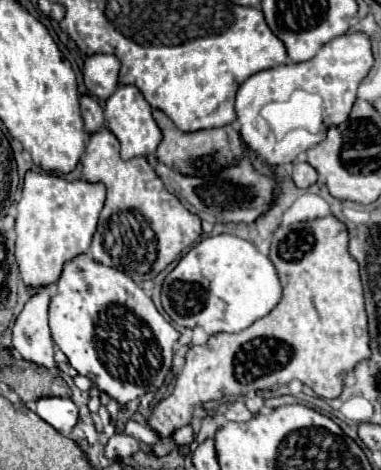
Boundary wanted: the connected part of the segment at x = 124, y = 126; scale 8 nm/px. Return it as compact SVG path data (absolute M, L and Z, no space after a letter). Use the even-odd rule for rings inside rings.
M118 86L118 90L106 100L104 120L106 120L108 130L118 138L120 156L124 160L130 160L134 156L146 156L146 158L152 156L158 142L162 140L162 132L158 130L158 126L152 118L152 108L136 86Z

